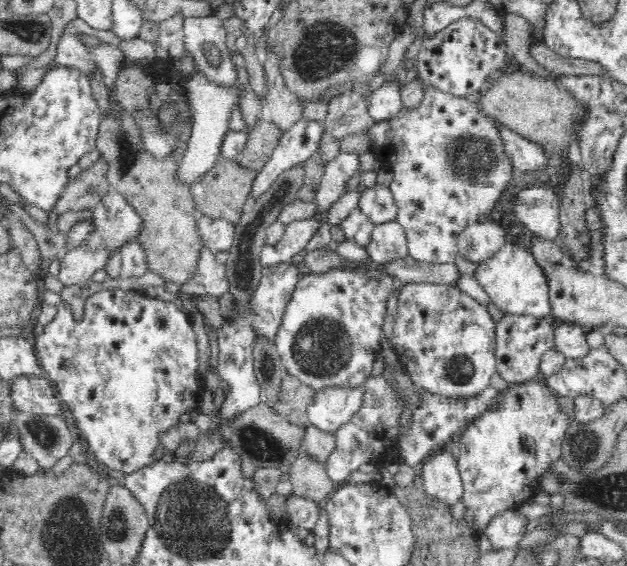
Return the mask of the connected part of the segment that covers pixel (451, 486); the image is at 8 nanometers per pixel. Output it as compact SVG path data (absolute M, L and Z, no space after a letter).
M447 449L428 458L422 465L422 488L434 501L456 504L464 494L464 484L455 459Z

